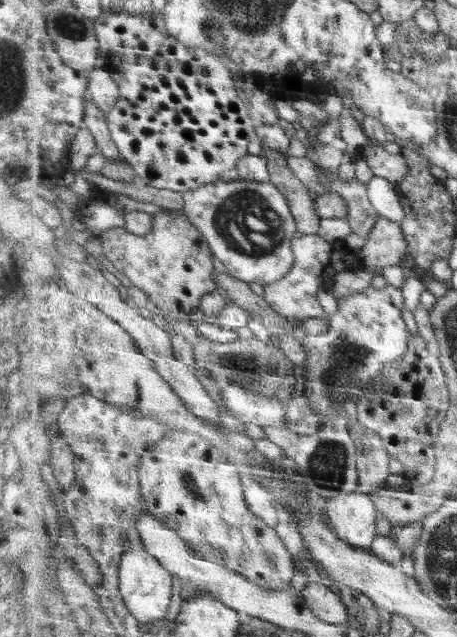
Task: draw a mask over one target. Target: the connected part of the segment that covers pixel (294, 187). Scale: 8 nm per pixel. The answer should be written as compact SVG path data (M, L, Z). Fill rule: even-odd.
M263 145L262 159L267 161L272 175L270 181L278 185L287 197L294 216L299 219L299 231L303 231L303 234L317 234L323 217L317 212L316 197L298 178L290 166L289 157L283 156L280 150Z

